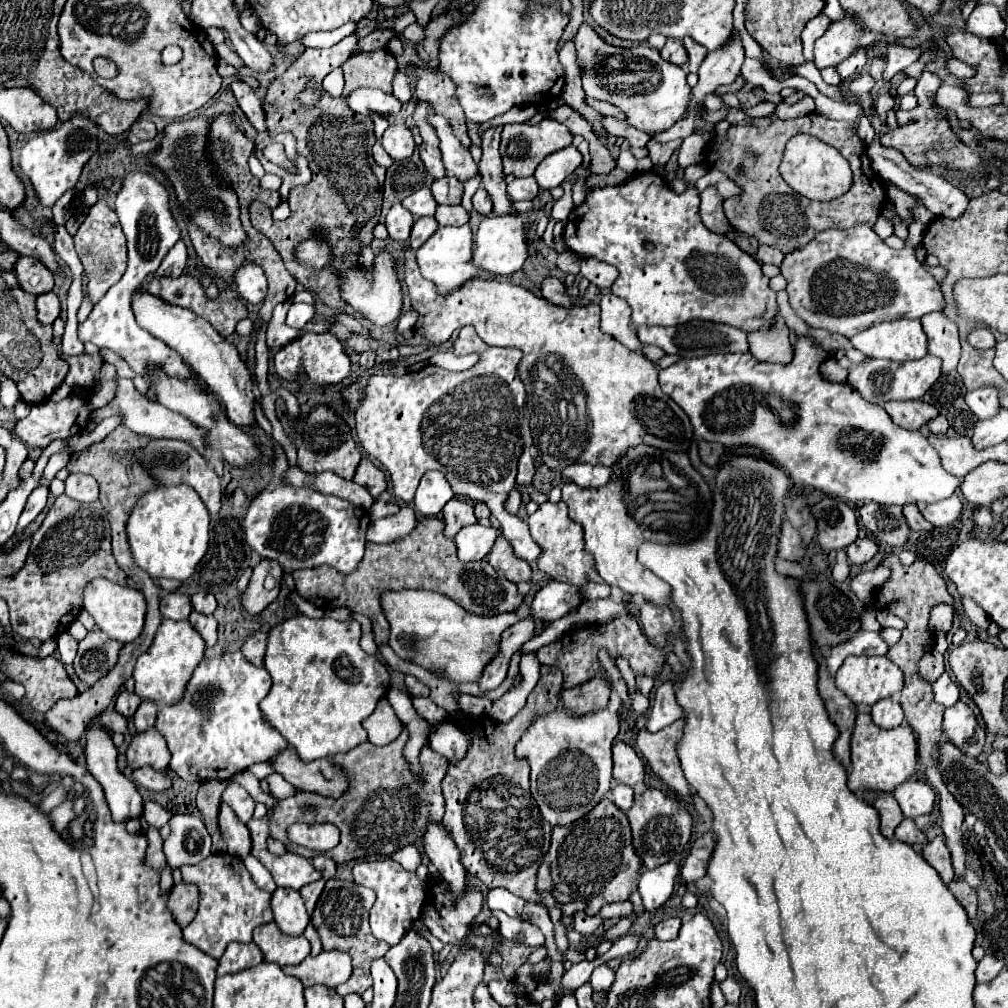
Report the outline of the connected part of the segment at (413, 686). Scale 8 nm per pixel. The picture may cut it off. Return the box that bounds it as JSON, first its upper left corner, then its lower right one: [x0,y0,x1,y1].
[405,675,429,697]

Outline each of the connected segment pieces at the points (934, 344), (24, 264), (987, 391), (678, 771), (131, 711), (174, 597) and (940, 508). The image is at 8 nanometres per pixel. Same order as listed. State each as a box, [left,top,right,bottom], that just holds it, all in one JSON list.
[[921,311,959,371],[13,257,53,295],[965,387,999,419],[637,719,693,801],[115,691,141,717],[161,593,193,621],[923,495,963,527]]

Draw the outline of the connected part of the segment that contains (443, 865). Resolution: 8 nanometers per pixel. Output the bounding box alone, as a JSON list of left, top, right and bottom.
[425,825,465,901]

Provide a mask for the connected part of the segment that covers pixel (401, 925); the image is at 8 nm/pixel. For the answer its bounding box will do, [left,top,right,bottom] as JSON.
[353,858,429,945]

